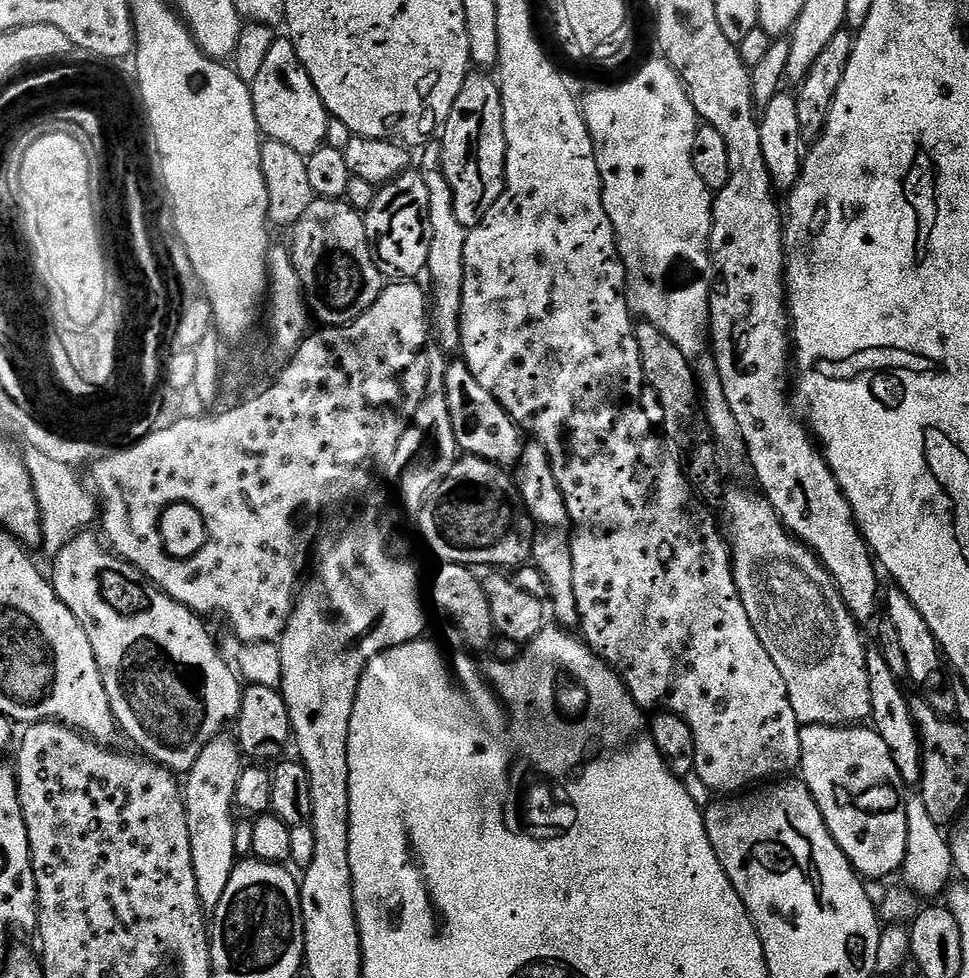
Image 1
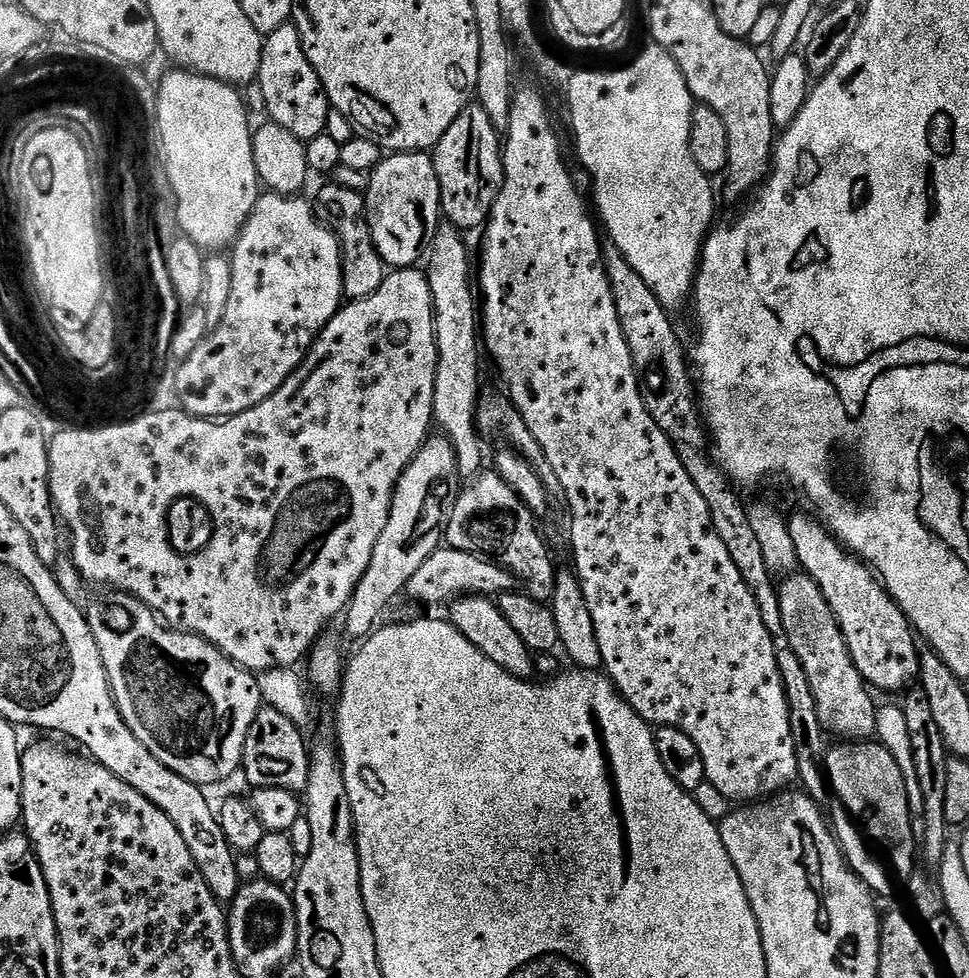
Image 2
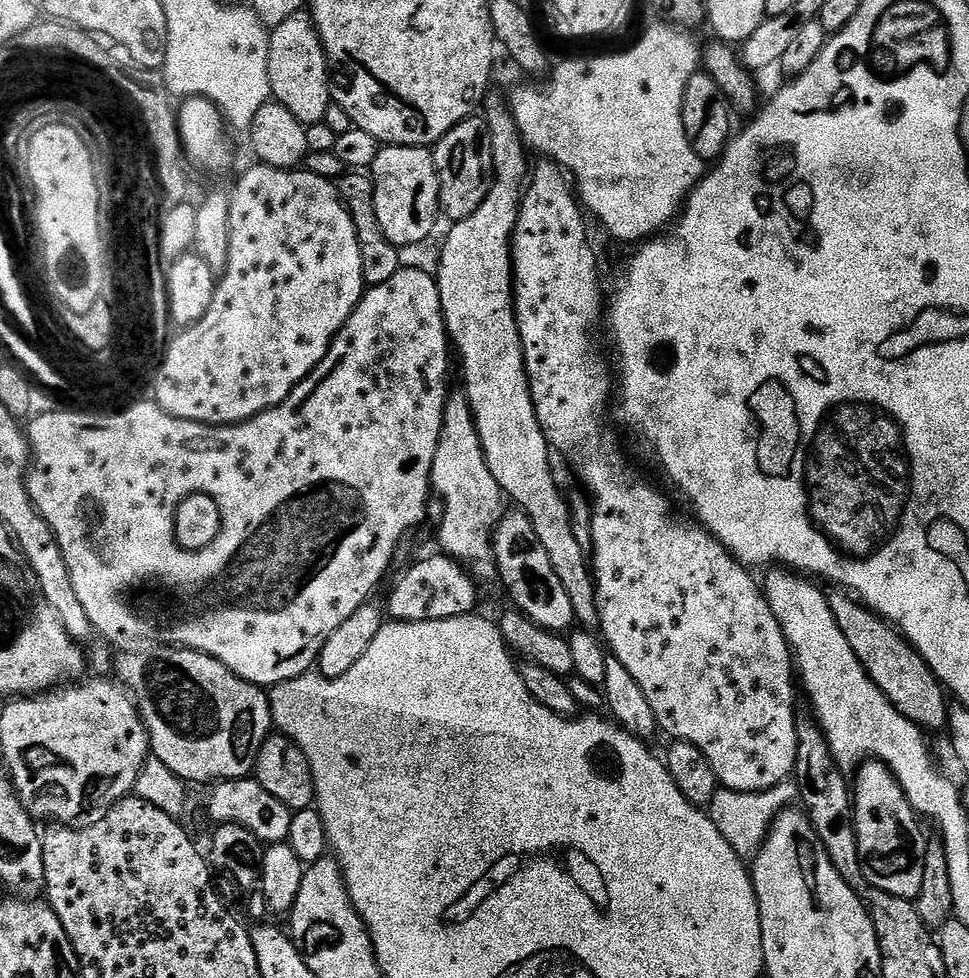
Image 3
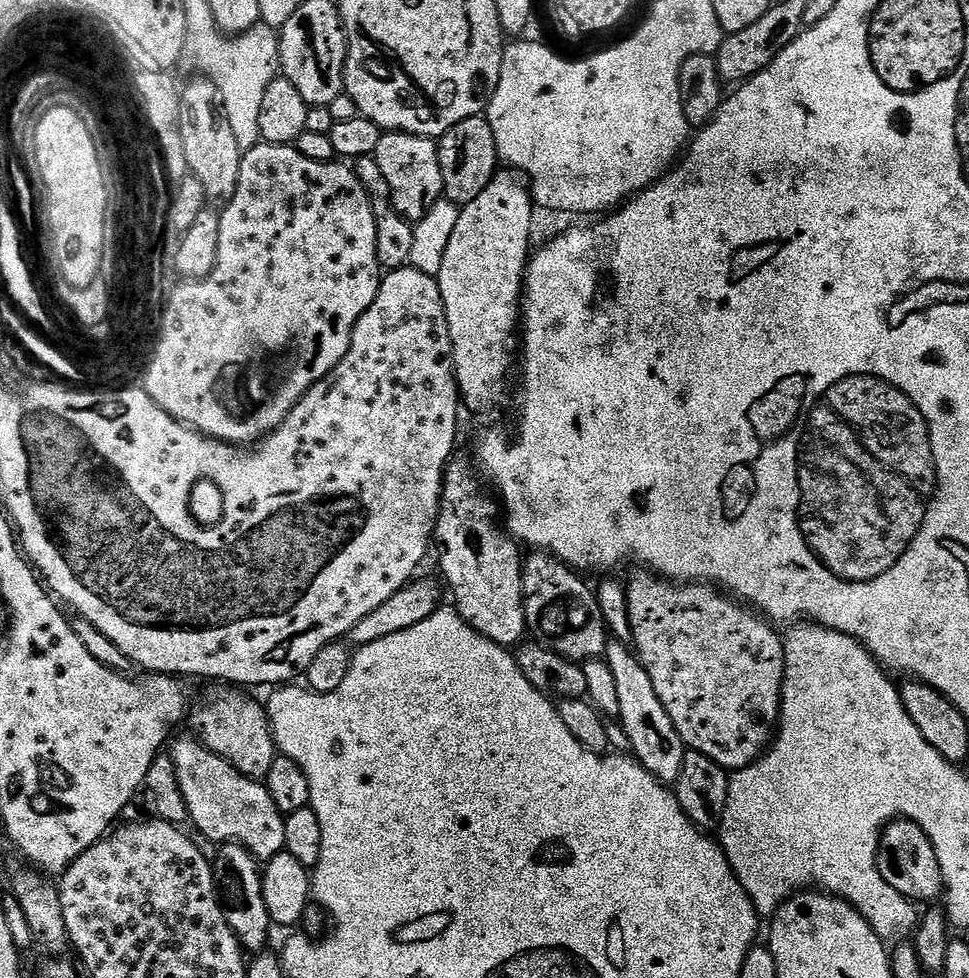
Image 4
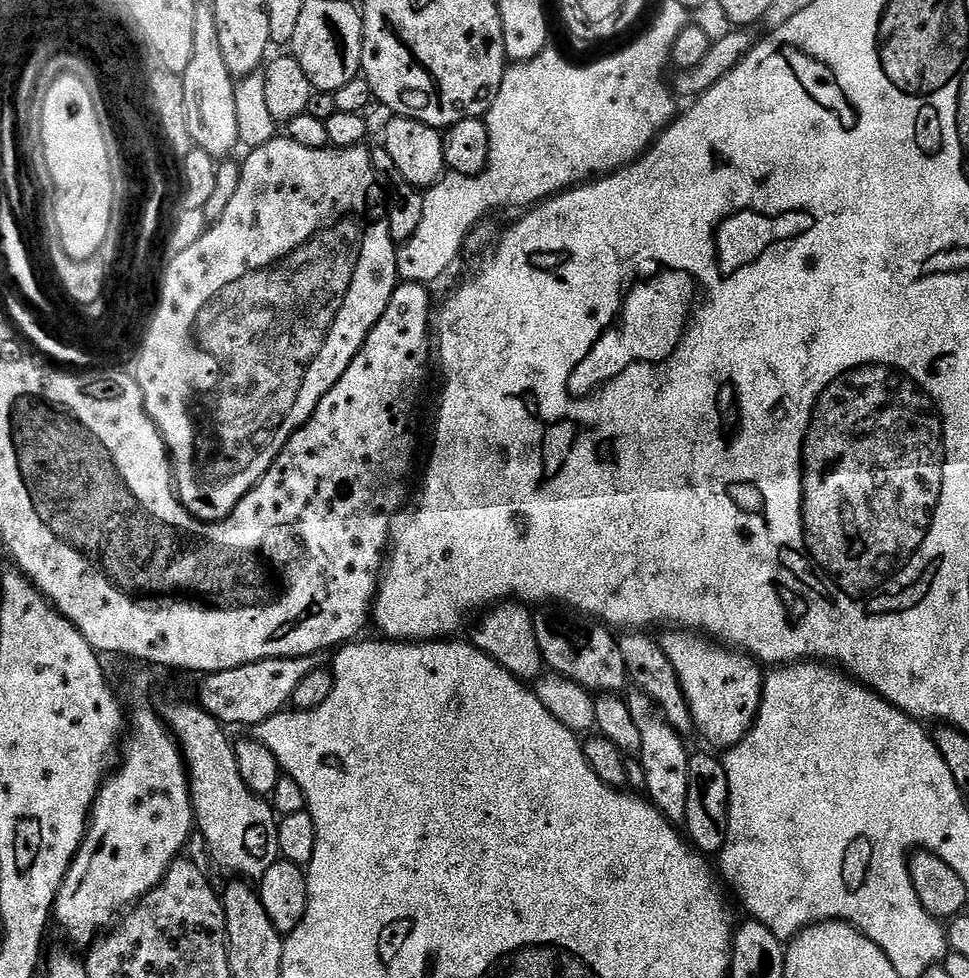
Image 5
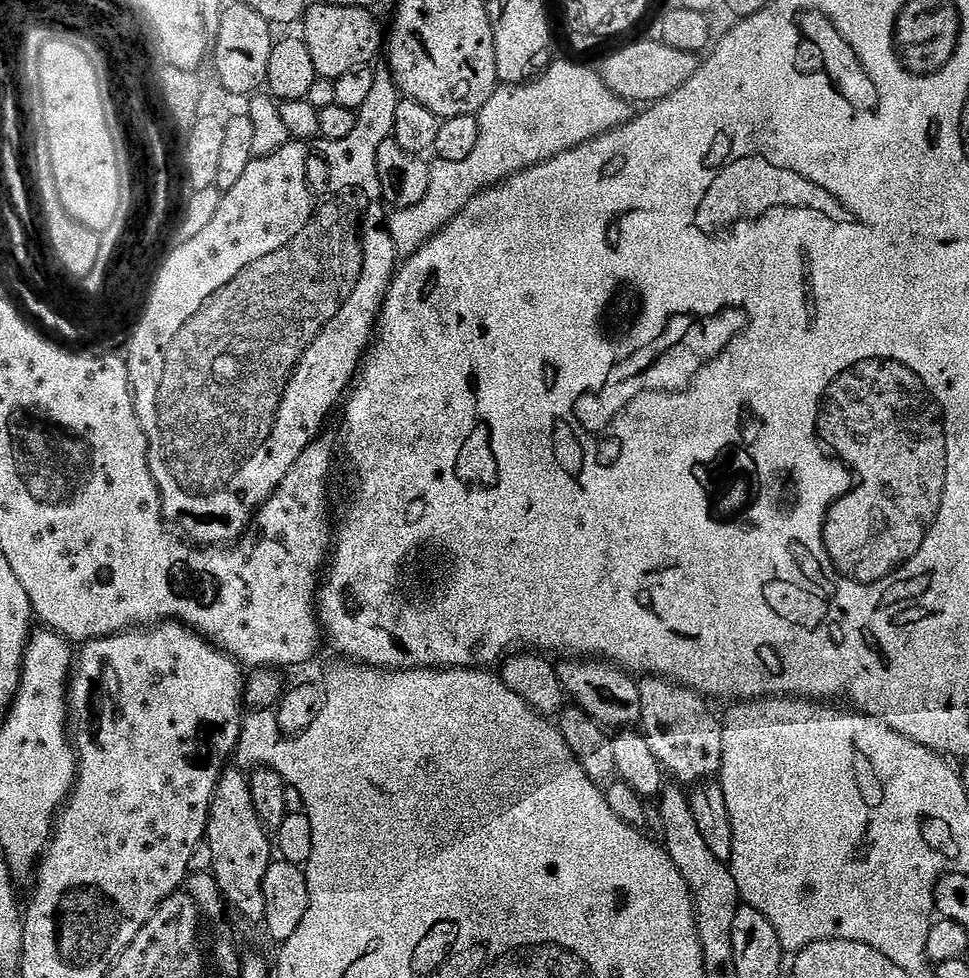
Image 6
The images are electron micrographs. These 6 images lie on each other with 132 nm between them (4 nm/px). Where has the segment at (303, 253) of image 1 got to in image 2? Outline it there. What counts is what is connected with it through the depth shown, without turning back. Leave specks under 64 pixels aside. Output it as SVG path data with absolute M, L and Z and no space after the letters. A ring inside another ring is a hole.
M331 182L325 184L325 188L318 189L316 196L314 195L312 208L316 212L316 219L328 227L340 243L345 297L349 301L361 300L374 294L374 290L382 286L386 275L385 262L374 246L374 238L368 225L366 200L361 193L354 190L346 190Z

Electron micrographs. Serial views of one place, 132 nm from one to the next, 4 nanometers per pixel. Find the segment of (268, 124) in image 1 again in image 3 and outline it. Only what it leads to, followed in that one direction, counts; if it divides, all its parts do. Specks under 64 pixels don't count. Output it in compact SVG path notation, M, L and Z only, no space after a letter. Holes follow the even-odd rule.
M307 11L294 13L286 22L271 29L268 41L268 69L272 100L286 106L298 122L305 126L323 121L329 104L332 103L332 85L328 55L320 45L316 24Z

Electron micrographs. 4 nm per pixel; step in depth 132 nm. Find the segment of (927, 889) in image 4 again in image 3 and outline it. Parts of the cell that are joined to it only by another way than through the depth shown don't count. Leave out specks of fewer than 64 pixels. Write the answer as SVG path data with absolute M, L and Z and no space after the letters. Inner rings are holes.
M871 758L865 759L863 763L855 769L856 784L854 780L854 791L852 792L852 803L854 805L854 827L856 830L856 845L858 846L858 858L860 859L860 869L866 878L866 882L870 882L878 890L886 890L886 894L894 894L898 898L906 898L907 900L915 901L916 896L919 894L922 885L922 868L924 860L924 850L926 845L926 835L920 829L921 821L918 819L918 814L910 806L909 800L904 793L904 786L899 784L894 778L894 774L886 767L881 760L874 760Z

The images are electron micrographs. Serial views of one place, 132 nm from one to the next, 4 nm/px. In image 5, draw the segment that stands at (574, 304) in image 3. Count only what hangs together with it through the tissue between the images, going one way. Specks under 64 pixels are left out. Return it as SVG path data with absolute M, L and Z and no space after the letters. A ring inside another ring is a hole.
M668 630L662 636L666 650L666 658L670 658L670 666L674 666L674 674L678 674L678 682L682 686L682 694L686 694L686 702L692 711L692 722L695 731L708 745L716 750L727 750L734 747L752 729L756 715L762 702L765 673L761 665L751 656L739 651L729 650L725 645L692 630Z

